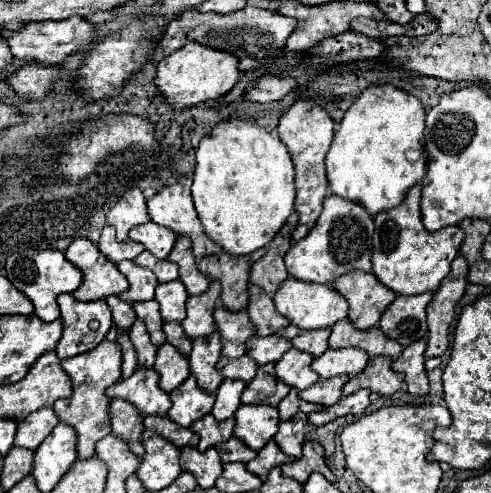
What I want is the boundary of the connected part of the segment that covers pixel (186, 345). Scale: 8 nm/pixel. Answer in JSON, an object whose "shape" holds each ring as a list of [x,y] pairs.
{"shape":[[[167,322],[167,324],[163,324],[163,332],[165,332],[169,344],[173,344],[183,356],[189,356],[189,352],[191,352],[191,340],[185,336],[185,332],[183,332],[179,322]]]}

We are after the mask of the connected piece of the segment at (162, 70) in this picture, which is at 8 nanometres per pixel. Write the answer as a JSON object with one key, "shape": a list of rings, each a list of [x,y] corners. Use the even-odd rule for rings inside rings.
{"shape":[[[187,40],[181,50],[173,52],[171,56],[165,56],[157,64],[157,88],[177,110],[227,94],[239,82],[239,76],[239,60],[233,54],[219,52],[191,40]]]}

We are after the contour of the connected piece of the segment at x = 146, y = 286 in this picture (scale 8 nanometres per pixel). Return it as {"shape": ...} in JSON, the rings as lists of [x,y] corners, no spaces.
{"shape":[[[119,262],[117,268],[129,280],[129,290],[119,294],[121,300],[125,300],[127,304],[137,304],[155,298],[155,288],[159,282],[151,270],[145,270],[135,262]]]}

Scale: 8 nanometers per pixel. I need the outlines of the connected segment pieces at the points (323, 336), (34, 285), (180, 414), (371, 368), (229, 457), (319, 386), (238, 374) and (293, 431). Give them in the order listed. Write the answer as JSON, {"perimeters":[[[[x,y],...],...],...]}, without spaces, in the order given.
{"perimeters":[[[[287,326],[277,334],[287,338],[297,350],[305,350],[311,356],[321,356],[327,350],[327,338],[331,330],[301,330],[297,326]]],[[[23,250],[23,252],[15,252],[7,258],[5,274],[7,274],[9,282],[33,302],[35,314],[45,322],[53,322],[53,320],[59,318],[57,296],[63,294],[63,292],[77,290],[77,286],[83,280],[81,270],[77,266],[69,264],[69,260],[65,260],[65,254],[59,252],[59,250]]],[[[191,376],[179,388],[175,388],[169,396],[171,396],[173,406],[167,412],[167,416],[183,428],[189,428],[193,422],[207,416],[213,408],[213,402],[215,402],[215,396],[205,394],[197,386],[195,378],[191,378]]],[[[381,356],[381,358],[371,358],[367,368],[345,384],[343,394],[349,396],[361,388],[367,388],[381,396],[391,396],[401,388],[401,384],[403,384],[403,376],[391,368],[389,358]]],[[[231,436],[227,442],[221,442],[215,446],[219,452],[221,462],[243,462],[247,464],[249,460],[253,460],[253,456],[257,456],[257,452],[253,452],[251,448],[247,448],[243,442],[239,442],[235,436]]],[[[337,376],[337,378],[329,378],[329,380],[319,380],[317,384],[309,386],[307,390],[301,390],[299,396],[305,402],[313,402],[313,404],[321,404],[321,406],[331,406],[337,404],[341,398],[341,388],[343,384],[349,380],[349,376]]],[[[241,356],[241,358],[235,358],[235,360],[221,358],[217,362],[217,370],[221,372],[223,378],[237,378],[237,380],[243,380],[247,384],[247,382],[253,380],[257,364],[249,356]]],[[[287,420],[287,422],[279,424],[279,432],[273,436],[273,440],[279,444],[279,448],[285,454],[289,454],[293,458],[301,458],[301,446],[305,442],[307,432],[309,432],[307,426],[297,428],[293,420]]]]}

